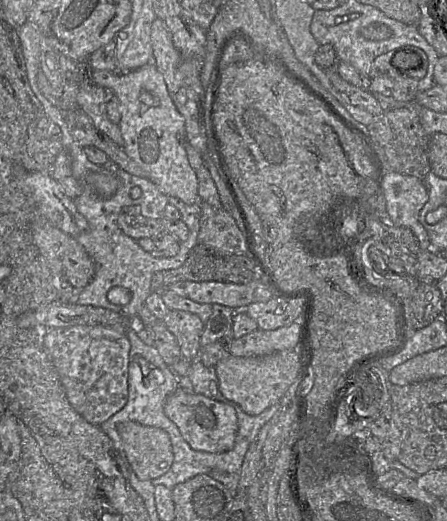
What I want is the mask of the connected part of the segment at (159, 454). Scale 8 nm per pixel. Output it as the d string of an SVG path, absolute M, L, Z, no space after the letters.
M136 422L117 426L128 463L137 477L152 481L169 471L174 455L167 432Z

